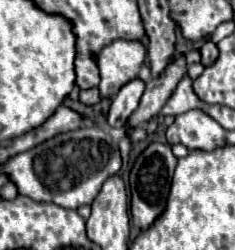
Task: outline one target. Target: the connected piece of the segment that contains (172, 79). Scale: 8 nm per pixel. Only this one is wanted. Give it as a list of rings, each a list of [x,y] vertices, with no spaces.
[[[178,56],[164,70],[164,74],[160,74],[158,78],[152,78],[150,82],[146,82],[146,90],[142,94],[140,106],[128,118],[126,130],[132,130],[132,128],[140,126],[142,122],[148,122],[150,118],[158,116],[160,110],[162,110],[162,106],[172,96],[172,92],[174,92],[174,88],[180,82],[182,76],[186,76],[186,60],[184,60],[184,56]]]

